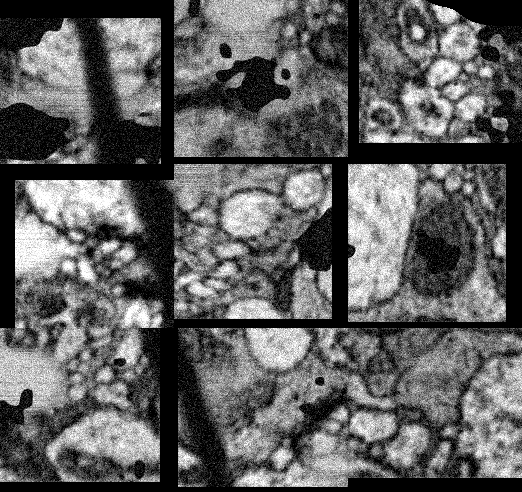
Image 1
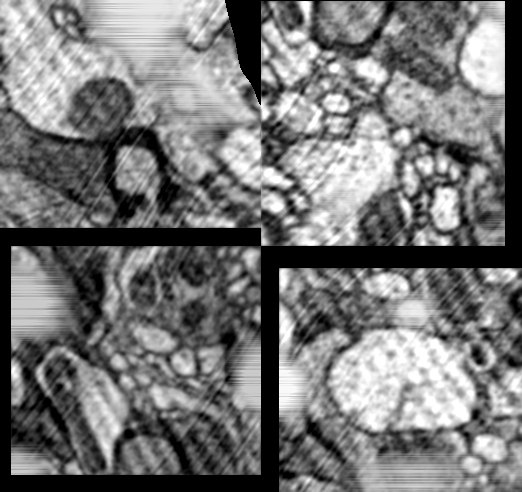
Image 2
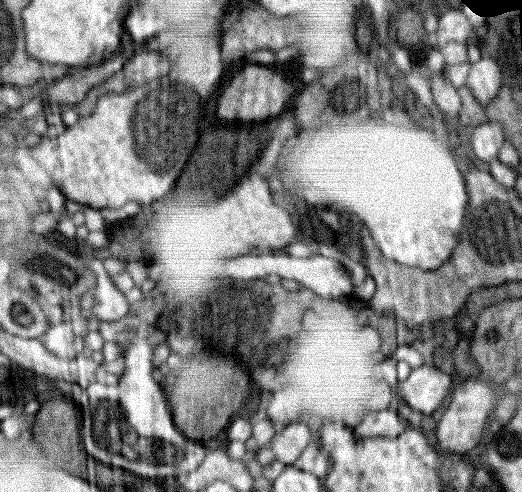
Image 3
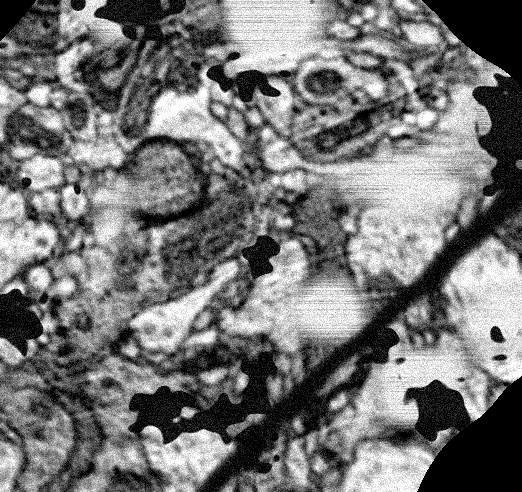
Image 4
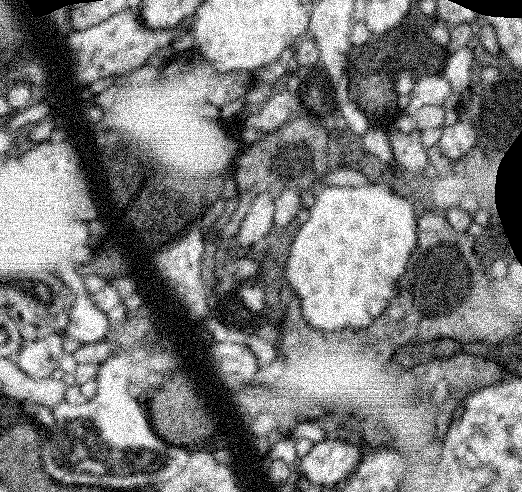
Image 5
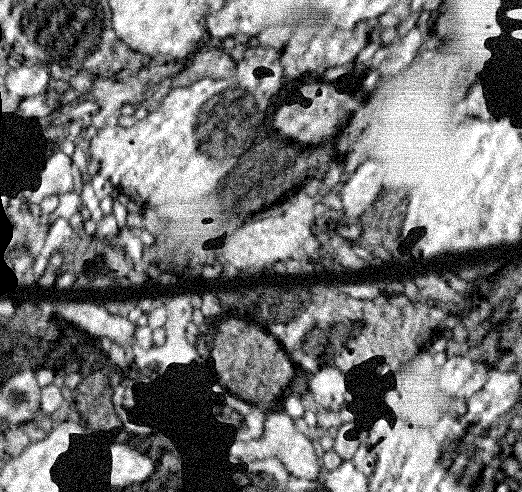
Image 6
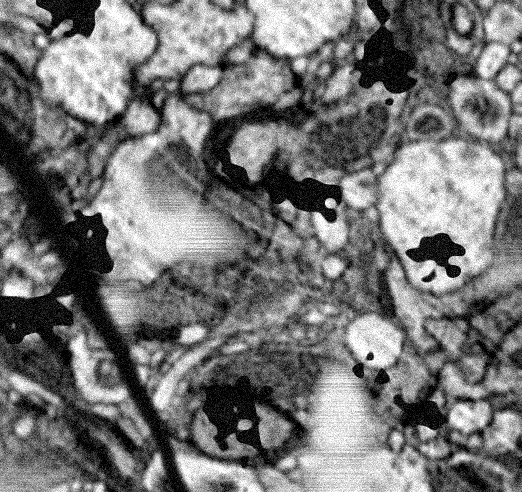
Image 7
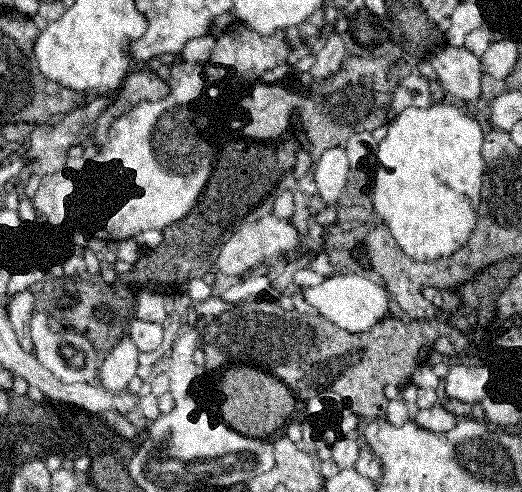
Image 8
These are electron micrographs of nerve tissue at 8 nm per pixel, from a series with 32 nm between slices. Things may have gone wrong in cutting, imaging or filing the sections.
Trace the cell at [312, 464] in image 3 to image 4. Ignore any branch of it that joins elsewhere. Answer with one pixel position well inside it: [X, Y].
[47, 202]

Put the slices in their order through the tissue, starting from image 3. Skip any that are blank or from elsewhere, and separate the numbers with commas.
3, 5, 4, 6, 8, 2, 1, 7

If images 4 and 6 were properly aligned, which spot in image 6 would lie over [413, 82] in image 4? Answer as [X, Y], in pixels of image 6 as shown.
[45, 247]

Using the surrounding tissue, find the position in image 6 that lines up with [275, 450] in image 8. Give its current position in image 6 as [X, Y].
[269, 420]

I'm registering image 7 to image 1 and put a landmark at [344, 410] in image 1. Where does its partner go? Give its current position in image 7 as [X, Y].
[438, 396]

